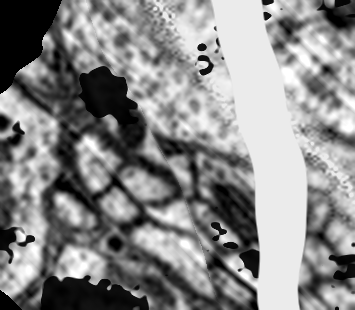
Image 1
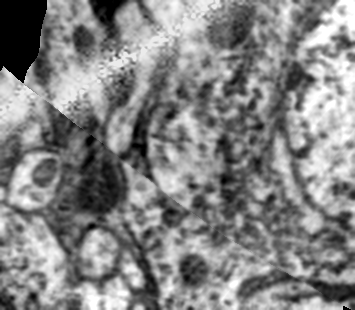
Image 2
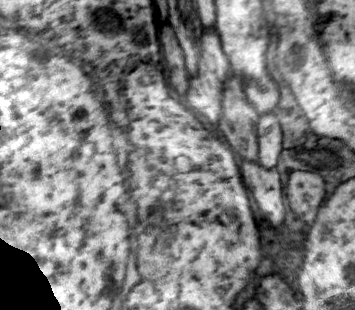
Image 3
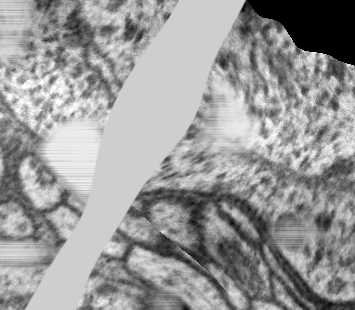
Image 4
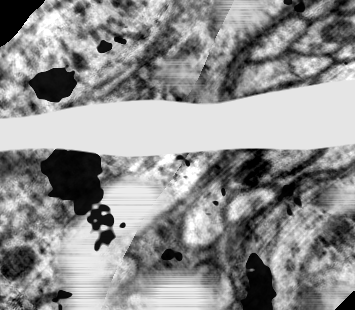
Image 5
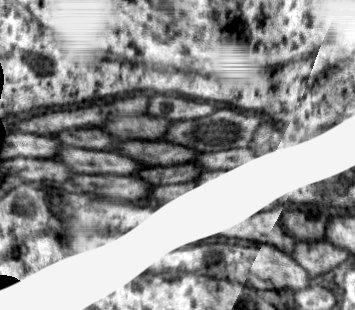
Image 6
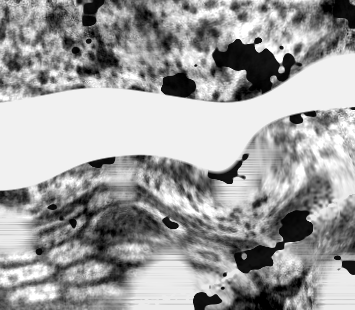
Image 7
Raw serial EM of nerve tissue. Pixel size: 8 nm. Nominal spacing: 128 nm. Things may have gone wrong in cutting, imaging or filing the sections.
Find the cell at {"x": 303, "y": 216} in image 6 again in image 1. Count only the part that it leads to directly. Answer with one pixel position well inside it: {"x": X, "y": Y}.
{"x": 151, "y": 188}

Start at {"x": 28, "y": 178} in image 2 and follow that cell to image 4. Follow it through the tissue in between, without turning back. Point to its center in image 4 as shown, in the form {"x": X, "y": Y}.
{"x": 10, "y": 220}

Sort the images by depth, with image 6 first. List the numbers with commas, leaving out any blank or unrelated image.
6, 7, 1, 4, 3, 5, 2

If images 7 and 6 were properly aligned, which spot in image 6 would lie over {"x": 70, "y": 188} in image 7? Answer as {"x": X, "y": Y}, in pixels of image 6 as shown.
{"x": 112, "y": 75}

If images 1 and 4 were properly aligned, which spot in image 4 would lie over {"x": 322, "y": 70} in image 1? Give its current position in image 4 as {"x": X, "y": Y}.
{"x": 285, "y": 126}

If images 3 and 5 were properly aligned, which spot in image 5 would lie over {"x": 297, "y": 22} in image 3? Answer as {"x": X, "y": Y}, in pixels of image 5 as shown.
{"x": 343, "y": 189}

